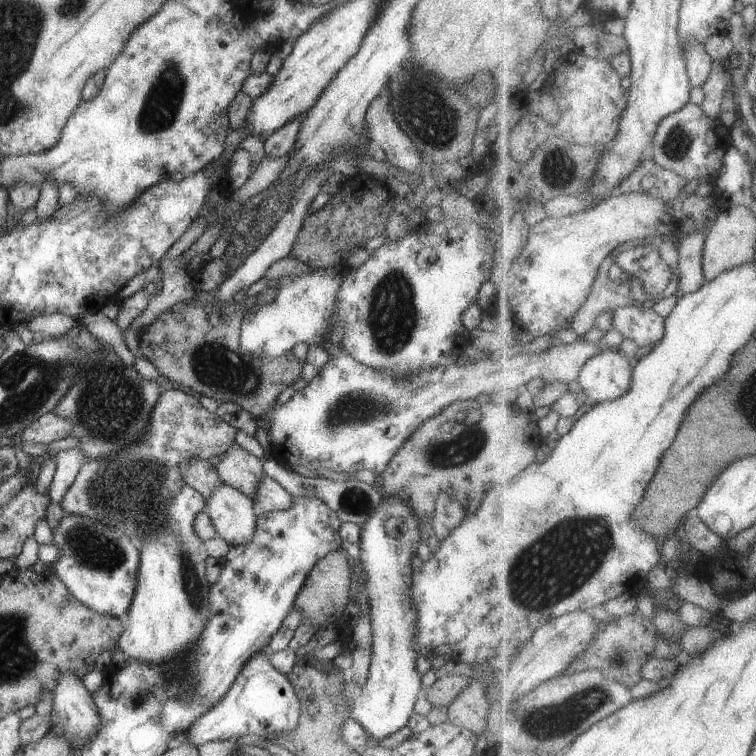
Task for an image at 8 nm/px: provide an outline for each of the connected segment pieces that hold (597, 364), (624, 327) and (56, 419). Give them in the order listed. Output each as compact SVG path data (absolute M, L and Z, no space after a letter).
M622 350L600 352L580 370L590 405L626 396L634 386L635 368Z
M645 303L620 307L613 312L612 319L613 328L639 347L657 346L667 335L667 318Z
M48 412L32 422L21 434L20 438L26 443L41 443L48 445L51 442L66 439L71 434L71 423L54 412Z

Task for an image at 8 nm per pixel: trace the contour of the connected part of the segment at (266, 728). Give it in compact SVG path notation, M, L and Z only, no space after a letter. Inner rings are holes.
M263 651L244 666L224 699L196 720L189 729L188 743L200 746L206 742L240 737L246 733L256 734L262 739L273 737L278 732L294 730L298 726L300 714L301 702L287 675L276 670Z

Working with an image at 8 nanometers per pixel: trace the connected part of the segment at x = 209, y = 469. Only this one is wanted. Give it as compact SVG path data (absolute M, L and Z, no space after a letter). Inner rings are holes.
M187 459L179 468L183 482L194 488L206 501L213 490L222 483L215 466L208 459Z

